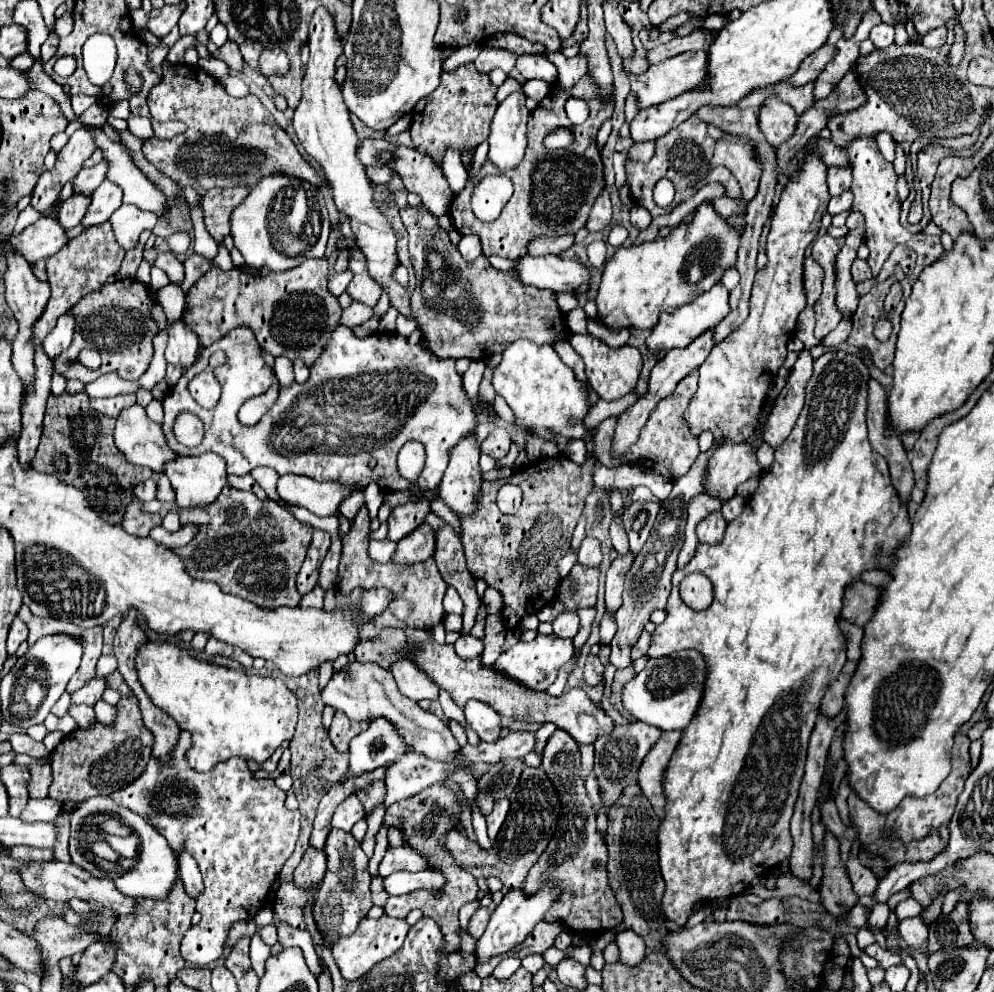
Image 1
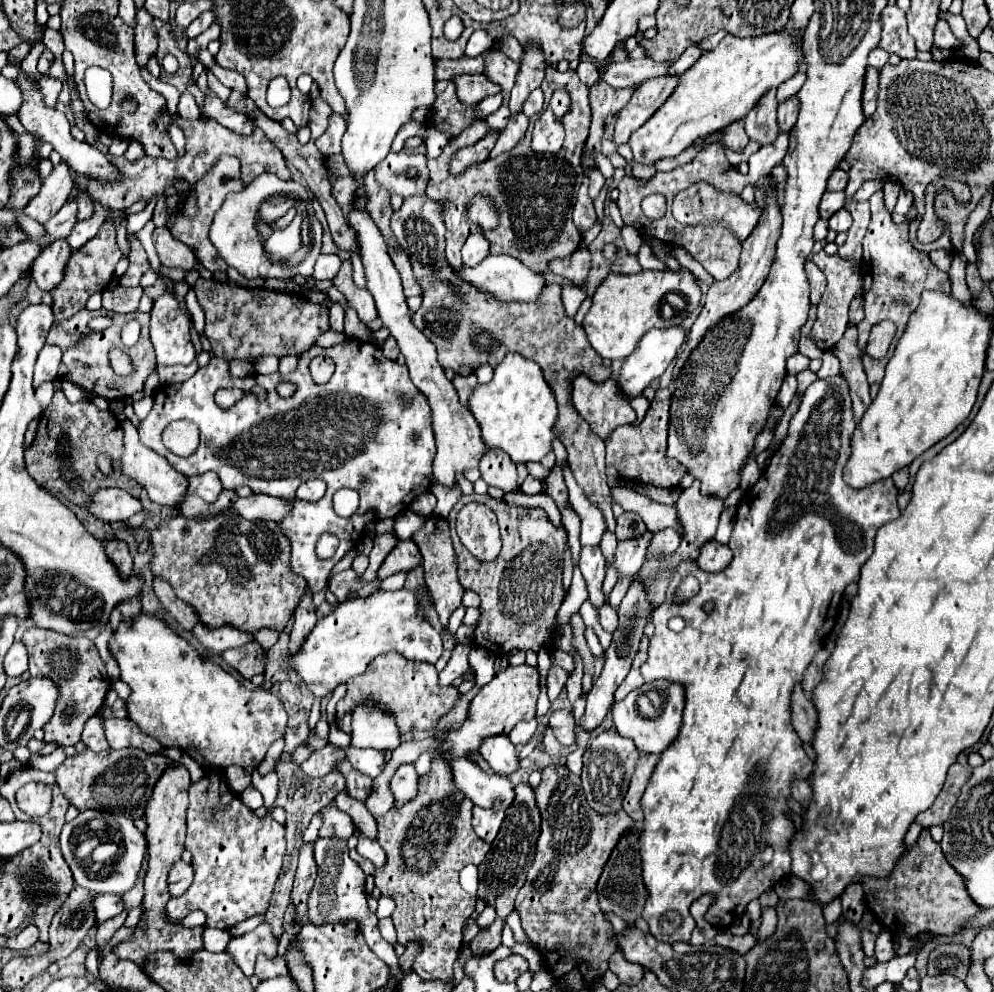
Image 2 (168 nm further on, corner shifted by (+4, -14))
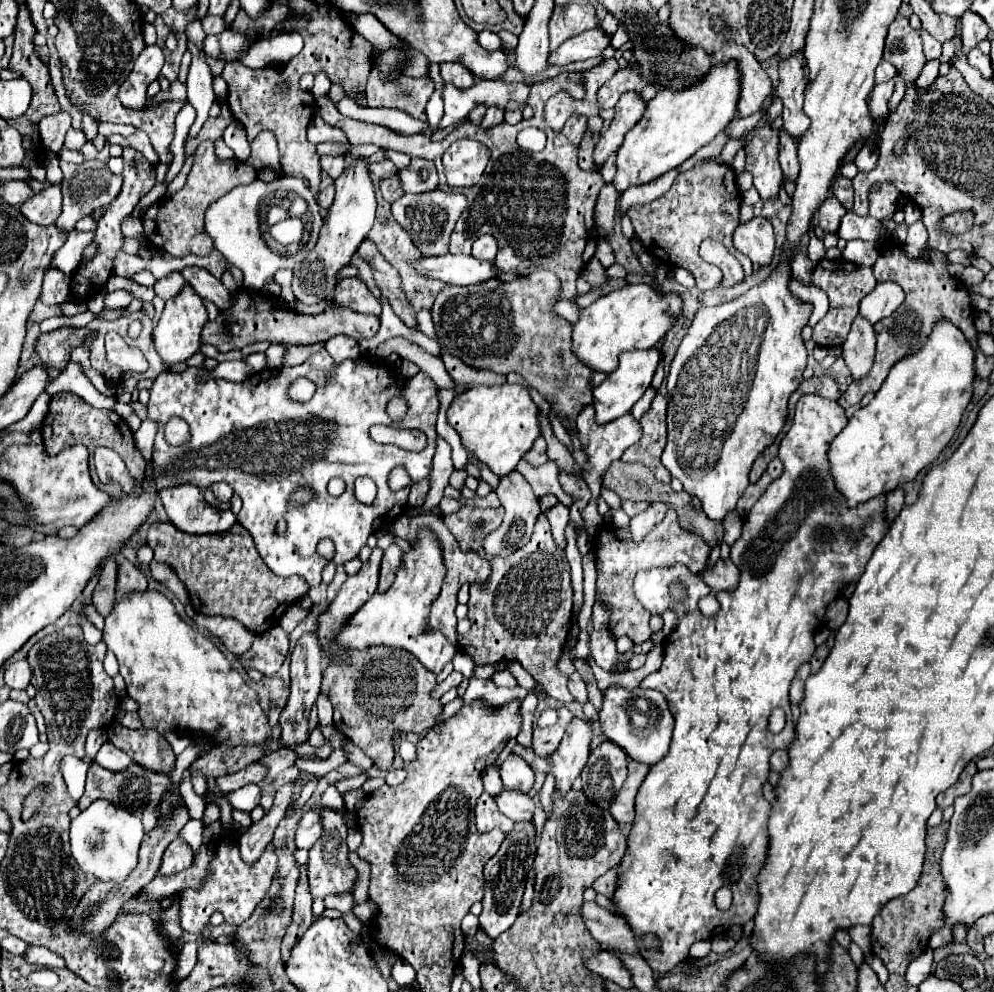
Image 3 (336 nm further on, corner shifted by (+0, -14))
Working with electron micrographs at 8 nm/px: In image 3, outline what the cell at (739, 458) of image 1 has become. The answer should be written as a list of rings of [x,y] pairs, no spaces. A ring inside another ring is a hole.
[[[671,509],[667,511],[665,519],[661,523],[657,523],[653,527],[653,531],[649,531],[649,535],[645,535],[645,539],[641,539],[639,543],[635,543],[631,539],[629,527],[621,529],[621,527],[603,525],[601,531],[597,533],[597,537],[593,539],[593,549],[595,549],[595,557],[597,557],[595,601],[605,603],[605,607],[609,607],[609,611],[611,611],[611,615],[609,615],[611,635],[615,639],[627,635],[633,643],[643,643],[651,637],[651,629],[649,629],[651,611],[647,611],[633,593],[633,581],[635,581],[637,571],[647,571],[653,567],[671,567],[675,563],[683,563],[689,567],[689,571],[701,573],[707,565],[709,551],[711,551],[709,545],[701,537],[679,527],[677,515]]]

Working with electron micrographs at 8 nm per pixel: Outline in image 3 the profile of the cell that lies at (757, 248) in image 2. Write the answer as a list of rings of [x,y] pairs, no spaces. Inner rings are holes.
[[[769,123],[755,131],[753,139],[745,145],[745,171],[753,175],[753,187],[759,191],[763,201],[773,201],[779,193],[779,187],[783,183],[783,173],[777,163],[777,143],[779,143],[779,129],[773,129]]]

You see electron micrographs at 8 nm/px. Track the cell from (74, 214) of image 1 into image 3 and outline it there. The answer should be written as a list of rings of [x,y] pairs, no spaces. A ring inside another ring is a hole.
[[[49,269],[45,273],[43,279],[43,289],[41,289],[41,297],[39,297],[45,305],[61,305],[65,301],[73,299],[71,293],[71,279],[67,275],[63,275],[57,269]]]

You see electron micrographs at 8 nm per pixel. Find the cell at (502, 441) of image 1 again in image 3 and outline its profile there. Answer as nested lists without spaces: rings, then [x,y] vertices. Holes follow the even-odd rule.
[[[515,471],[501,479],[501,483],[497,487],[497,497],[505,509],[505,517],[503,517],[503,523],[499,525],[499,529],[491,531],[483,539],[483,551],[487,555],[495,555],[495,557],[509,557],[509,555],[513,555],[513,551],[517,551],[517,549],[525,547],[525,543],[529,543],[535,521],[539,517],[539,499],[535,497],[531,485],[523,479],[523,475],[519,475]]]

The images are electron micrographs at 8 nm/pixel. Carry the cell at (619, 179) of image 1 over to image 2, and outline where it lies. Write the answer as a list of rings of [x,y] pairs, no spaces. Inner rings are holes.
[[[624,225],[620,229],[620,232],[628,252],[633,255],[637,255],[642,245],[642,236],[640,236],[639,230],[628,225]]]

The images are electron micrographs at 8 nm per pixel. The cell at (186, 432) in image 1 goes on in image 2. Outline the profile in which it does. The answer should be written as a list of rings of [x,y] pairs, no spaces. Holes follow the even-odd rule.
[[[173,421],[163,431],[163,443],[179,457],[189,457],[199,445],[199,429],[189,421]]]

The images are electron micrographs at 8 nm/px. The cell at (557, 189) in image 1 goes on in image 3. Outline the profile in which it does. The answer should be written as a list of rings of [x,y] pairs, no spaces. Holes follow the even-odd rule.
[[[561,73],[555,79],[531,85],[529,101],[537,101],[537,103],[529,103],[529,105],[535,105],[533,119],[525,119],[517,125],[499,123],[489,129],[481,129],[481,127],[475,127],[473,123],[465,123],[465,125],[459,125],[453,133],[449,133],[441,141],[433,141],[425,135],[403,137],[389,129],[383,129],[380,125],[343,117],[335,109],[333,101],[329,101],[327,97],[315,99],[315,105],[323,121],[331,127],[341,129],[352,144],[373,144],[377,147],[403,151],[411,157],[433,159],[439,171],[441,191],[455,191],[447,185],[443,175],[443,165],[441,165],[443,151],[453,141],[463,137],[485,143],[491,149],[489,169],[483,173],[483,179],[477,185],[469,189],[461,189],[461,193],[467,197],[467,207],[453,229],[453,235],[449,241],[449,252],[470,255],[475,237],[489,233],[499,243],[499,253],[497,253],[499,271],[513,271],[517,275],[529,275],[537,269],[553,271],[561,279],[561,299],[573,299],[577,295],[575,281],[581,269],[585,267],[585,263],[589,263],[589,259],[593,257],[597,247],[597,227],[593,219],[593,207],[595,207],[599,189],[603,187],[603,179],[599,173],[581,171],[581,167],[577,165],[577,147],[587,129],[587,117],[571,115],[565,127],[559,133],[555,133],[545,123],[543,109],[547,99],[559,91],[567,91],[573,99],[583,99],[585,89],[579,77],[581,75],[577,73]],[[525,127],[537,127],[545,131],[547,147],[541,153],[531,153],[517,145],[515,137]]]

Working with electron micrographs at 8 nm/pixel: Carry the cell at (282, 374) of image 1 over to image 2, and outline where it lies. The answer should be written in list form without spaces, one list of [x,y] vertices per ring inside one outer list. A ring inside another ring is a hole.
[[[265,357],[259,363],[255,363],[255,371],[257,373],[277,373],[279,367],[279,359],[277,357]]]

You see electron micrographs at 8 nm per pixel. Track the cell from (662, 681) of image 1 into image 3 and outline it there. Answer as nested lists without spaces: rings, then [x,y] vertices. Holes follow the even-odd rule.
[[[609,685],[603,691],[603,709],[599,711],[599,725],[601,725],[601,733],[605,735],[607,741],[615,743],[617,747],[621,747],[625,751],[625,755],[629,755],[629,759],[637,761],[637,763],[645,763],[645,765],[655,765],[657,761],[661,761],[667,751],[669,751],[669,741],[671,741],[671,731],[673,731],[673,717],[669,713],[669,707],[665,703],[665,697],[659,691],[651,691],[651,689],[625,689],[625,687],[617,687],[617,685]],[[637,697],[645,697],[647,701],[653,703],[653,725],[647,725],[645,729],[639,729],[631,723],[631,715],[629,715],[629,707],[633,703],[633,699]]]

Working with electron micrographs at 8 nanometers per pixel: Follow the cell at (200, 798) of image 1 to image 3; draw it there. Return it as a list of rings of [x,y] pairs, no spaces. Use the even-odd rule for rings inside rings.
[[[221,839],[215,847],[215,859],[211,863],[211,875],[205,879],[205,887],[199,891],[183,891],[181,893],[181,927],[187,933],[199,935],[209,925],[209,917],[219,911],[225,915],[225,923],[239,925],[253,913],[255,905],[265,897],[269,883],[275,875],[277,855],[269,845],[257,863],[251,867],[245,865],[239,857],[239,845],[235,839]]]

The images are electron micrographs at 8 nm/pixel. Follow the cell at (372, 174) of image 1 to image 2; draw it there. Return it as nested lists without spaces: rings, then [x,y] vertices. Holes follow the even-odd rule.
[[[341,177],[341,179],[337,179],[333,183],[331,195],[337,199],[341,209],[345,211],[349,207],[349,203],[353,203],[357,199],[357,181],[353,177]]]

